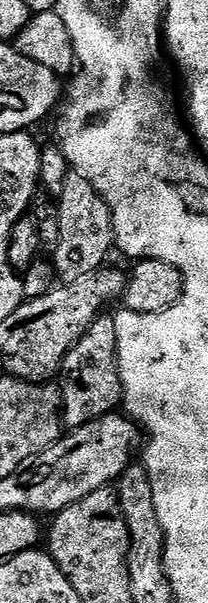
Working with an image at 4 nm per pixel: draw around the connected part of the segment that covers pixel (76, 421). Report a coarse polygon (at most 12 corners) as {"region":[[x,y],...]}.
{"region":[[104,313],[69,349],[63,422],[120,410],[117,325]]}

